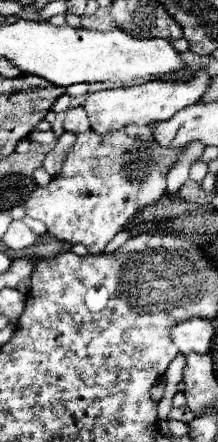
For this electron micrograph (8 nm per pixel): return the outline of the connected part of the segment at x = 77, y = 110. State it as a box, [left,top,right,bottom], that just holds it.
[26,106,186,254]

